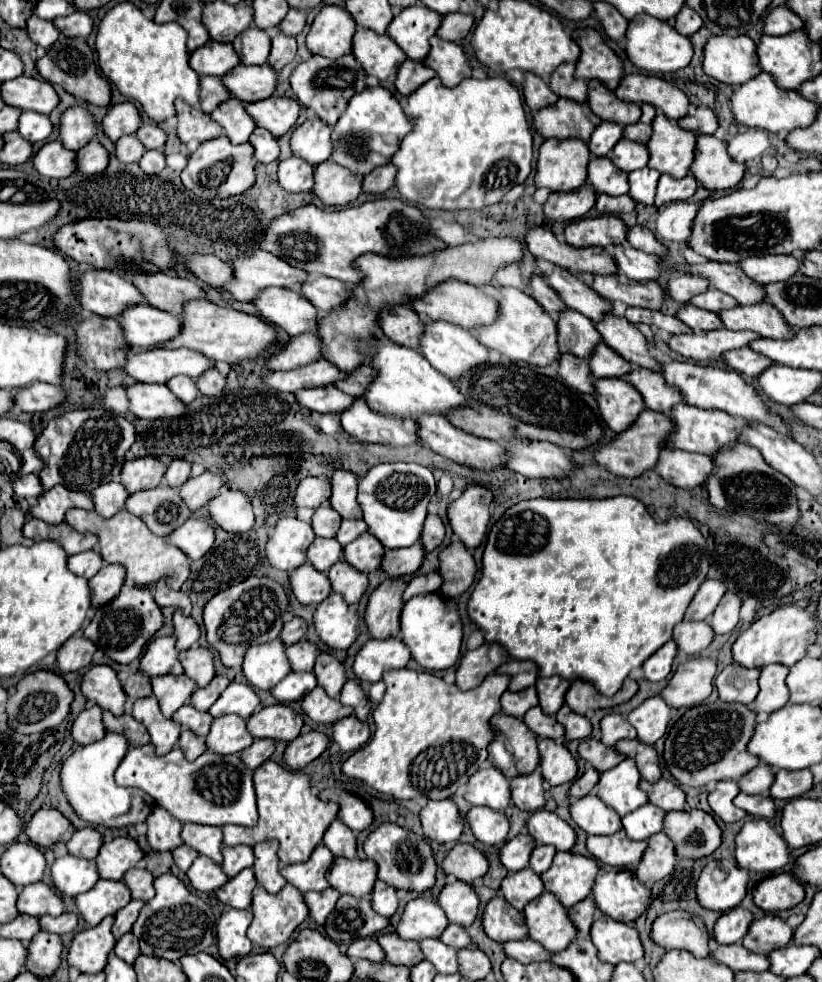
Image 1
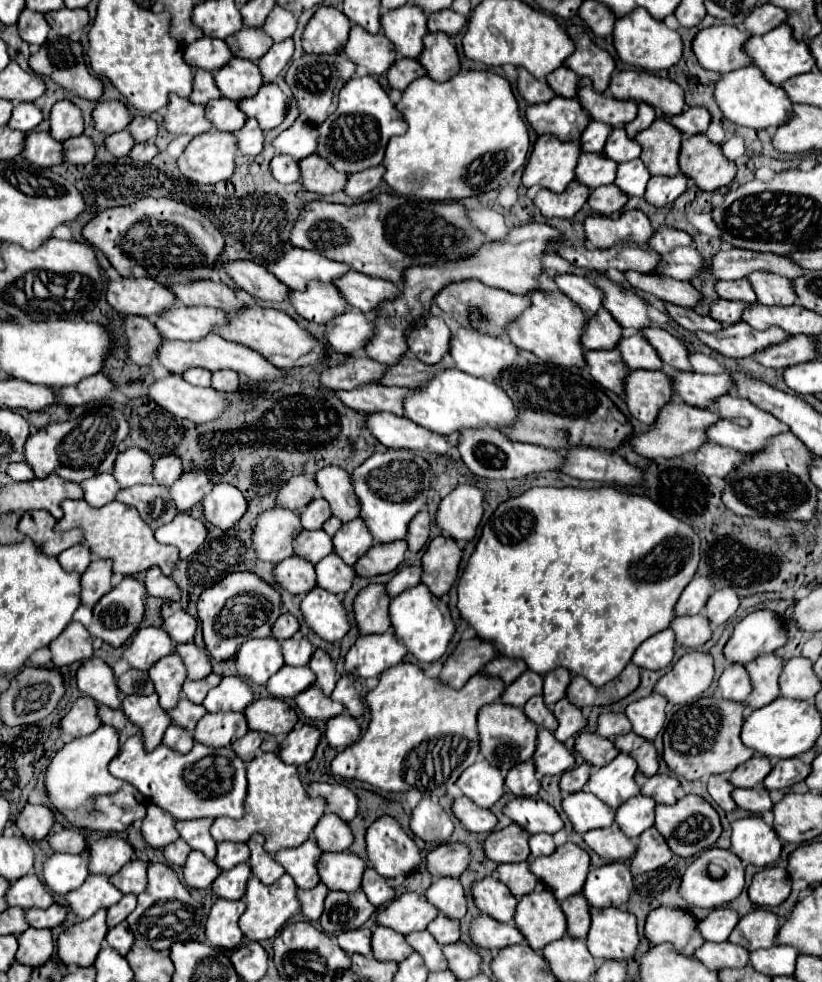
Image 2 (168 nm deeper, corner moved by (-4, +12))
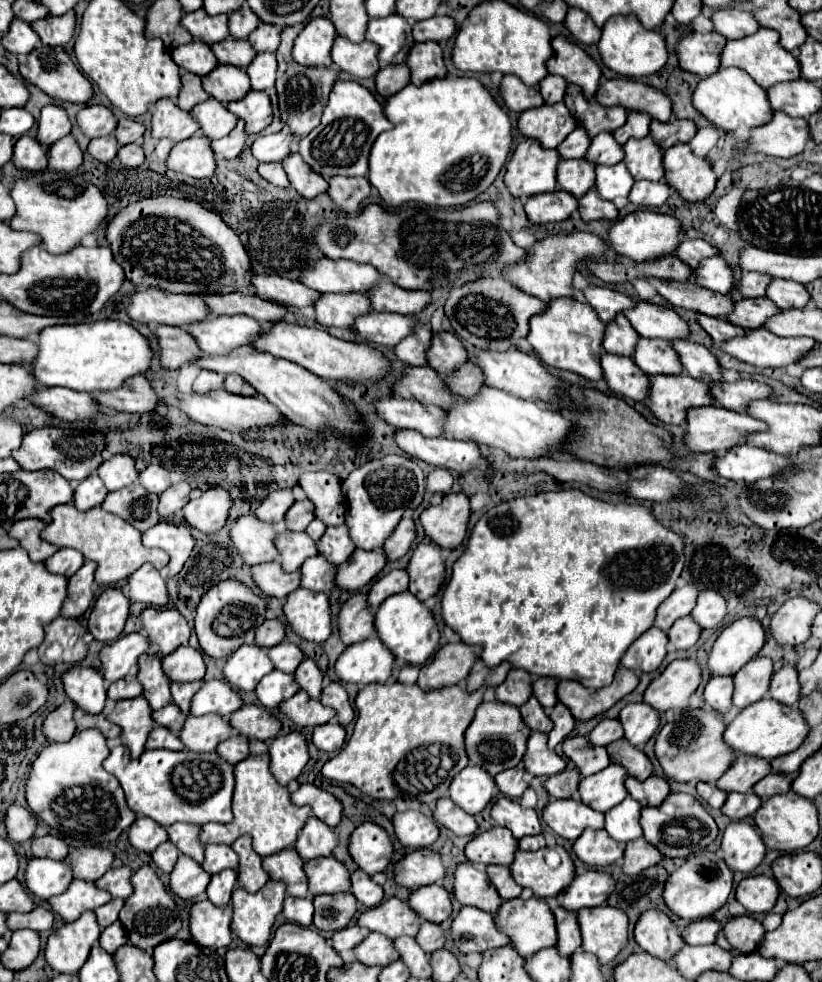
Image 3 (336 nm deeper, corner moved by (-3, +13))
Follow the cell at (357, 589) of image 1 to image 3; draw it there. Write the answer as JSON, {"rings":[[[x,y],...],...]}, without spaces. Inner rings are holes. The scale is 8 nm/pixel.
{"rings":[[[322,555],[310,557],[304,561],[300,567],[302,579],[300,587],[310,589],[310,591],[332,591],[334,589],[334,577],[336,577],[336,567],[330,565]]]}

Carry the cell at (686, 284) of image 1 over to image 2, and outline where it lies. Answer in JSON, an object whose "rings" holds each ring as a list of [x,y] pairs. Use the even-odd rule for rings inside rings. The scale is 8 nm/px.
{"rings":[[[733,248],[729,252],[723,252],[723,250],[717,252],[707,270],[717,280],[737,280],[753,270],[775,272],[775,274],[781,274],[789,280],[803,274],[803,268],[797,268],[797,264],[793,264],[785,256],[749,252],[749,250],[741,250],[741,248]]]}

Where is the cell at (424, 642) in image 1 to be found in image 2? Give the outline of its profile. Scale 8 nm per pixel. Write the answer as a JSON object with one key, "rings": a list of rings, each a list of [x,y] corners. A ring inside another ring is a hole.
{"rings":[[[425,584],[409,588],[407,592],[393,598],[389,606],[389,614],[391,614],[395,636],[421,662],[435,662],[447,652],[447,646],[455,634],[455,624],[453,624],[449,606],[441,598],[433,596]]]}

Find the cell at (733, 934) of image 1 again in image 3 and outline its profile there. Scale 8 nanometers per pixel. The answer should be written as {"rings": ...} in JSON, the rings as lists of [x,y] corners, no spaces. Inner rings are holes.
{"rings":[[[698,919],[684,927],[682,939],[686,945],[708,945],[714,943],[716,935],[720,931],[720,923],[714,919]]]}

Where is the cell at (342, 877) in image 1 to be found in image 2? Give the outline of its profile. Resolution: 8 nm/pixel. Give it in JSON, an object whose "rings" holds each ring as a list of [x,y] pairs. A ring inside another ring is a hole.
{"rings":[[[345,850],[345,852],[325,852],[317,864],[321,882],[327,884],[331,890],[355,892],[361,888],[365,862]]]}

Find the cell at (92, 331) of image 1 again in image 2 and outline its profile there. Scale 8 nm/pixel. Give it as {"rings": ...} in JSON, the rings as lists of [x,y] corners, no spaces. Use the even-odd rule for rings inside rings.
{"rings":[[[123,316],[123,338],[129,342],[125,346],[127,358],[141,366],[153,364],[155,352],[163,342],[153,322],[143,316]]]}

